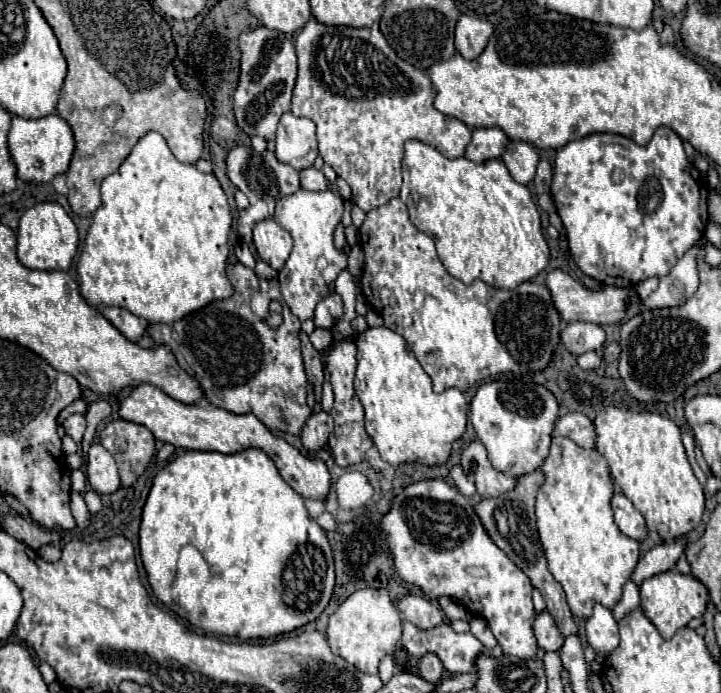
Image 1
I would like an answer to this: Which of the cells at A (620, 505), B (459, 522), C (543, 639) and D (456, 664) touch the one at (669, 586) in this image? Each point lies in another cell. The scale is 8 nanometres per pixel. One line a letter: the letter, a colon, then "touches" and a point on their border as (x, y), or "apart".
A: apart
B: apart
C: apart
D: apart

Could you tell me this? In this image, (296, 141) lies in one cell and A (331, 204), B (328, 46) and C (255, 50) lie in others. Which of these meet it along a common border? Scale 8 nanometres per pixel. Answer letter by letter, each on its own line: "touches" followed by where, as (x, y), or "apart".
A: apart
B: touches (314, 125)
C: touches (278, 123)

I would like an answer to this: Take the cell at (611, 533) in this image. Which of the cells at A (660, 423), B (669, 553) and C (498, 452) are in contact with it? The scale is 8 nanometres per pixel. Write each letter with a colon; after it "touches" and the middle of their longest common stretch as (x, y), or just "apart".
A: touches (607, 464)
B: touches (636, 565)
C: touches (547, 455)

